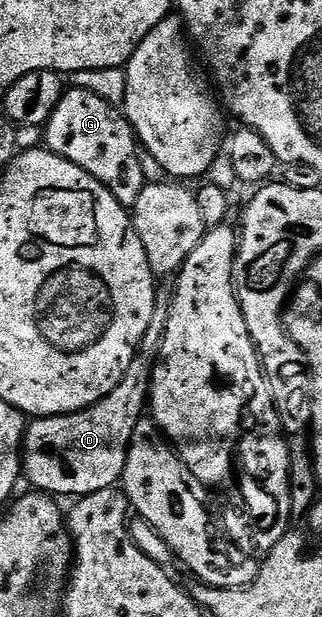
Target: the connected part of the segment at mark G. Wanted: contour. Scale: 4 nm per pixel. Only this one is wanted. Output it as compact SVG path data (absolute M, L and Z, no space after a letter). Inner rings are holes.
M70 88L63 93L60 104L56 106L56 112L46 121L44 127L44 146L56 156L84 168L100 184L104 184L116 196L116 200L124 207L133 208L140 196L142 189L146 187L144 171L140 168L139 157L136 150L140 145L138 135L135 134L125 113L119 107L113 106L108 100L100 100L87 90Z

